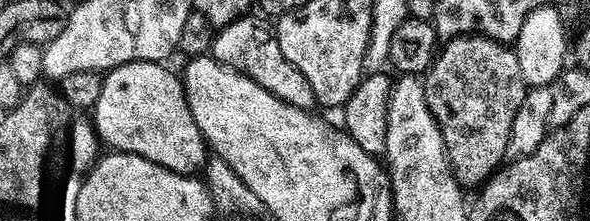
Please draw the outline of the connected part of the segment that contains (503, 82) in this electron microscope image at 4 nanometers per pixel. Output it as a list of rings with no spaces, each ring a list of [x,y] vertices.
[[[478,32],[460,34],[442,47],[436,62],[425,75],[425,86],[427,103],[439,121],[456,178],[464,187],[482,187],[492,177],[490,174],[502,164],[503,157],[509,154],[513,120],[517,120],[517,112],[527,99],[529,87],[521,76],[521,64],[517,62],[514,49],[508,43],[486,38]]]

